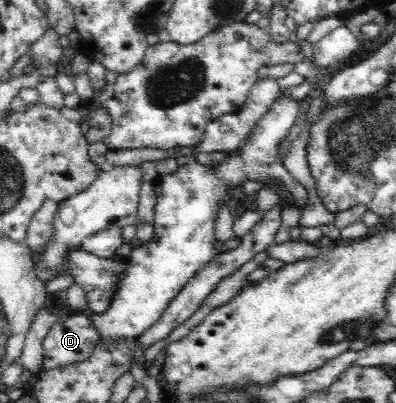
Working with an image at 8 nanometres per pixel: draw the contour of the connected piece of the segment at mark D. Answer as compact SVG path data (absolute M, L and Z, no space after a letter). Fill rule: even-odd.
M78 312L55 323L44 338L41 373L87 361L100 339L90 320Z

